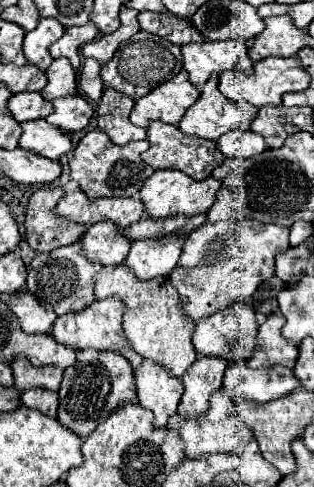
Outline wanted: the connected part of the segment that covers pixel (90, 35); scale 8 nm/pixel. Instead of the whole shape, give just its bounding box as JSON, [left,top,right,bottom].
[49,22,99,68]

